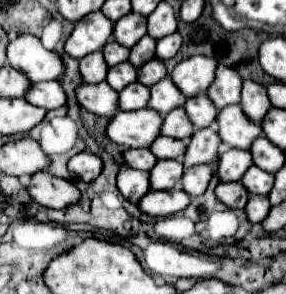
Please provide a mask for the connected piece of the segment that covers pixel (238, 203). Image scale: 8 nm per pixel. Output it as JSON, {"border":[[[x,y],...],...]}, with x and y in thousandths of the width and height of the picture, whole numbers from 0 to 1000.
{"border":[[[766,622],[752,636],[752,663],[801,711],[850,711],[871,670],[871,656],[843,622]]]}

